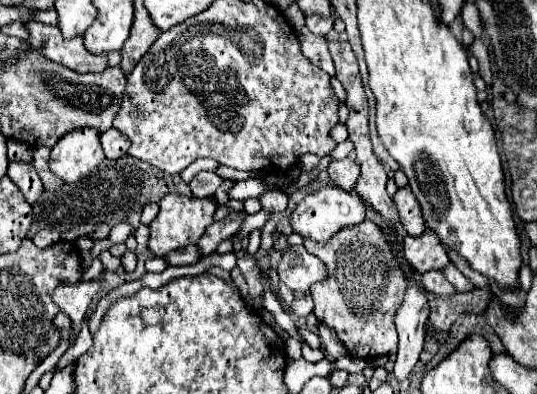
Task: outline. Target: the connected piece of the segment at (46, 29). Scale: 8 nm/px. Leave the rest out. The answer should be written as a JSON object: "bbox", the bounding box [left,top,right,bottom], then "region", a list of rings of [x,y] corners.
{"bbox":[25,20,107,72],"region":[[[31,20],[25,24],[31,32],[29,44],[41,50],[49,60],[71,68],[75,72],[103,72],[107,68],[107,54],[91,54],[83,46],[83,36],[65,40],[57,26]]]}

